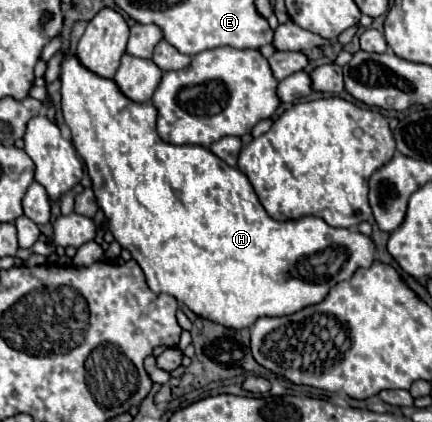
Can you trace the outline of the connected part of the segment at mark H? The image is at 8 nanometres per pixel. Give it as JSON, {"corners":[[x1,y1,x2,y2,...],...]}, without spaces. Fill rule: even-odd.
{"corners":[[65,53,61,59,61,111,71,129,75,151,85,161,107,229,139,263,151,291,173,295,195,315,233,329,251,327,259,317,291,315,323,301,331,287,351,279,359,267,369,267,375,259,373,241,357,229,333,229,313,215,289,221,271,219,249,179,237,167,229,167,207,147,165,143,157,133,157,109,151,101,131,101,113,79,89,71,71,53],[335,247,341,253,327,259,327,251],[323,253,327,259,325,267,297,265]]}

